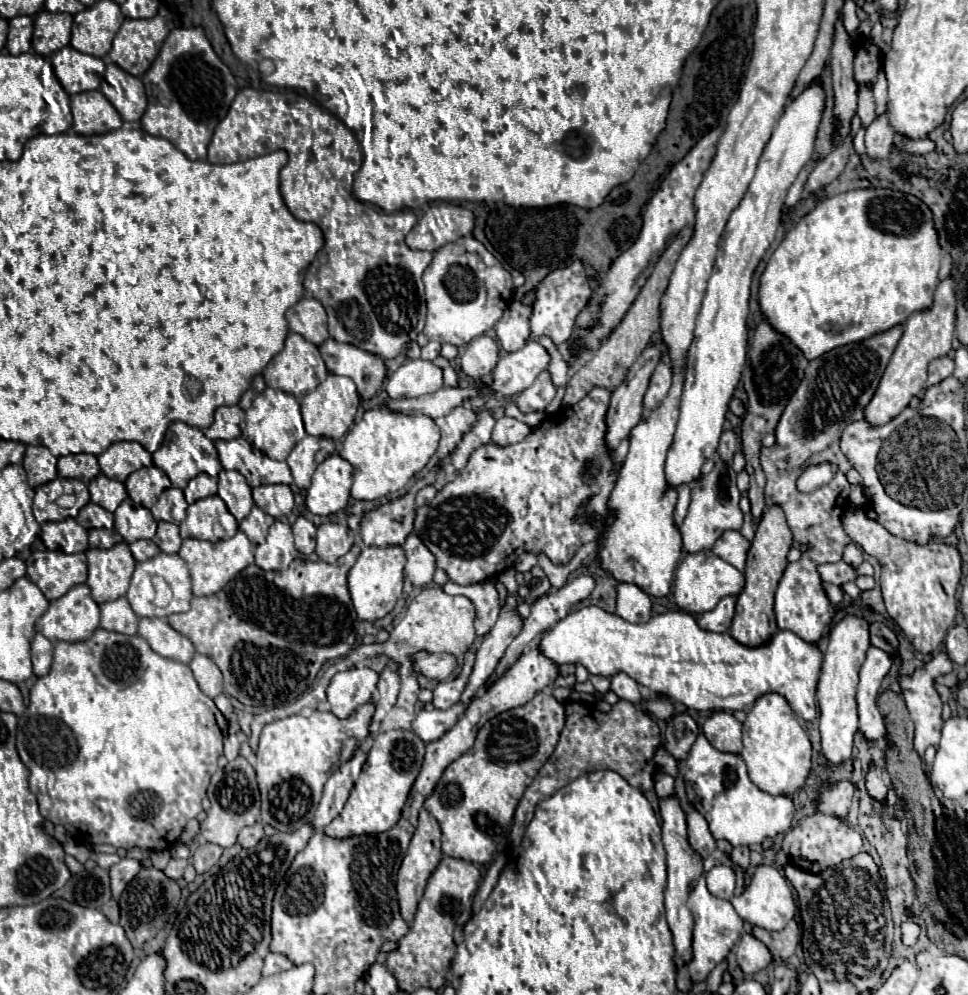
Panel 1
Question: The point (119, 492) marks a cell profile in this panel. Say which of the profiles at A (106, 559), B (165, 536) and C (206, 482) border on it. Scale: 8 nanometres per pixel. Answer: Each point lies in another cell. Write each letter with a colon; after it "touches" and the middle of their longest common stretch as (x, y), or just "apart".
A: apart
B: apart
C: apart

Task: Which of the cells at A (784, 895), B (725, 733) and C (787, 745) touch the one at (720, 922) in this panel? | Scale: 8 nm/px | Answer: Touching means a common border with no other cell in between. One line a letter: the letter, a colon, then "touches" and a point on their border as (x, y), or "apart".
A: touches (736, 911)
B: apart
C: apart

